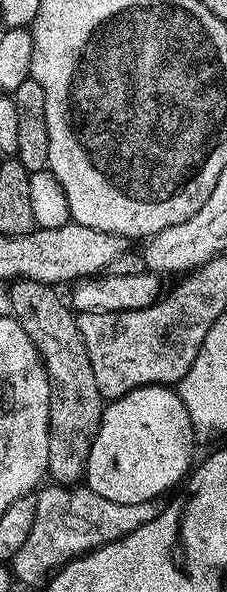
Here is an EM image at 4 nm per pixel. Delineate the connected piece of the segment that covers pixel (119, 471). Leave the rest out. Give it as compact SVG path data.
M150 385L148 387L136 387L131 393L112 400L104 408L97 435L93 439L93 444L90 447L90 455L87 457L85 472L83 474L84 482L95 493L99 493L99 497L107 497L107 501L119 501L119 505L139 505L140 503L151 503L160 500L159 497L164 491L170 490L169 492L172 492L174 490L172 487L177 482L178 486L190 474L191 468L195 463L195 458L193 459L193 443L195 444L195 436L193 426L191 425L191 417L187 413L187 405L183 405L180 394L172 386Z

